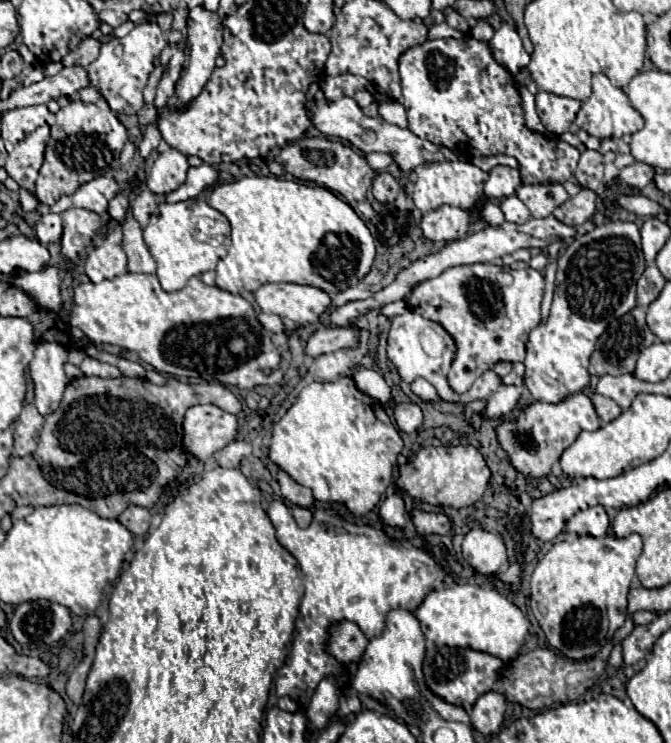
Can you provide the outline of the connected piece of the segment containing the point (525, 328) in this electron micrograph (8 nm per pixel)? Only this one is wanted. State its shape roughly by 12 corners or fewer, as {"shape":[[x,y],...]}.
{"shape":[[448,268],[408,304],[454,336],[464,394],[496,362],[524,362],[544,276]]}

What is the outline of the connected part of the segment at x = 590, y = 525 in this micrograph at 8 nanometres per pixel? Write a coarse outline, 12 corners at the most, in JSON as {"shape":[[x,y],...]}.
{"shape":[[602,506],[580,510],[566,532],[604,537],[610,519]]}

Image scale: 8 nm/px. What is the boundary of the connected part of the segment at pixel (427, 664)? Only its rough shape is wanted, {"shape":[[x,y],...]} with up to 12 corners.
{"shape":[[428,642],[424,680],[470,712],[504,662]]}

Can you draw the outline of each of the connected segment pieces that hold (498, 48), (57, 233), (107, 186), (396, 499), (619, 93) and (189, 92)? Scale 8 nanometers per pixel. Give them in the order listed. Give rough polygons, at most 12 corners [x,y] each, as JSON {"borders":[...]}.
{"borders":[[[508,22],[496,30],[490,48],[512,76],[528,68],[516,28]],[[44,212],[34,226],[46,246],[60,242],[62,216]],[[98,176],[78,188],[74,208],[104,214],[120,192],[114,178]],[[400,492],[380,506],[380,518],[390,526],[404,528],[406,506]],[[592,76],[592,96],[576,114],[590,136],[622,138],[644,118],[622,88]],[[188,14],[188,58],[178,108],[200,96],[222,46],[218,14]]]}

